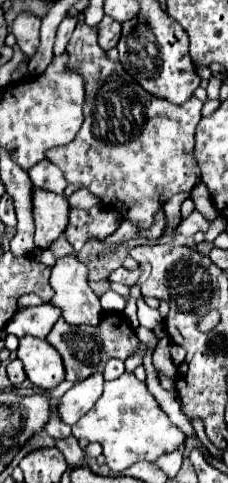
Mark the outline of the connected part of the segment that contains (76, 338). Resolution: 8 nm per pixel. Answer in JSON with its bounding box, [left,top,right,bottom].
[46,314,140,382]

